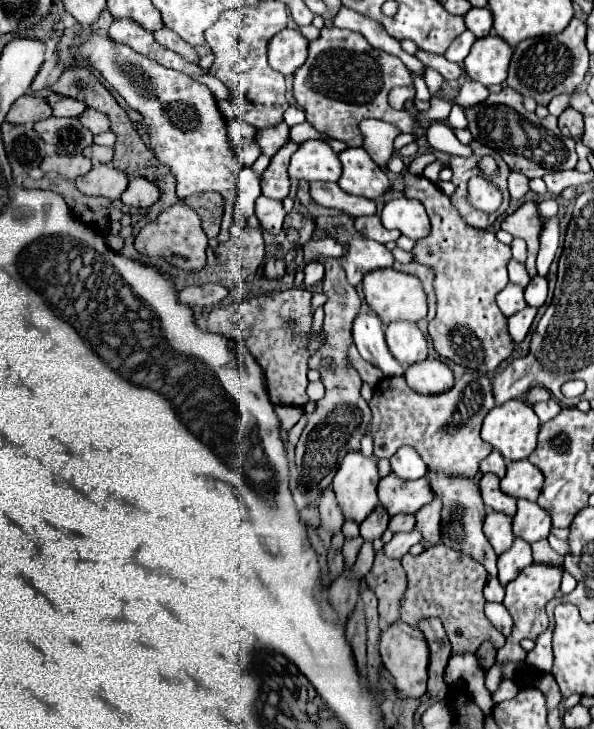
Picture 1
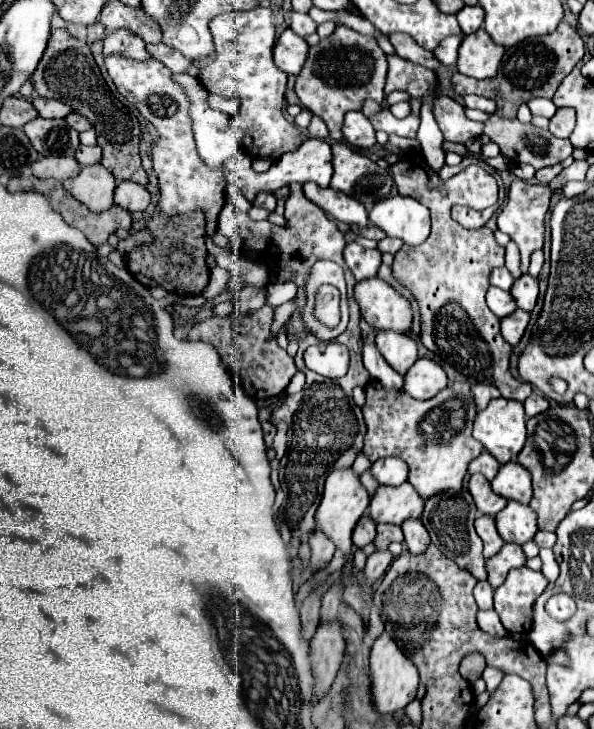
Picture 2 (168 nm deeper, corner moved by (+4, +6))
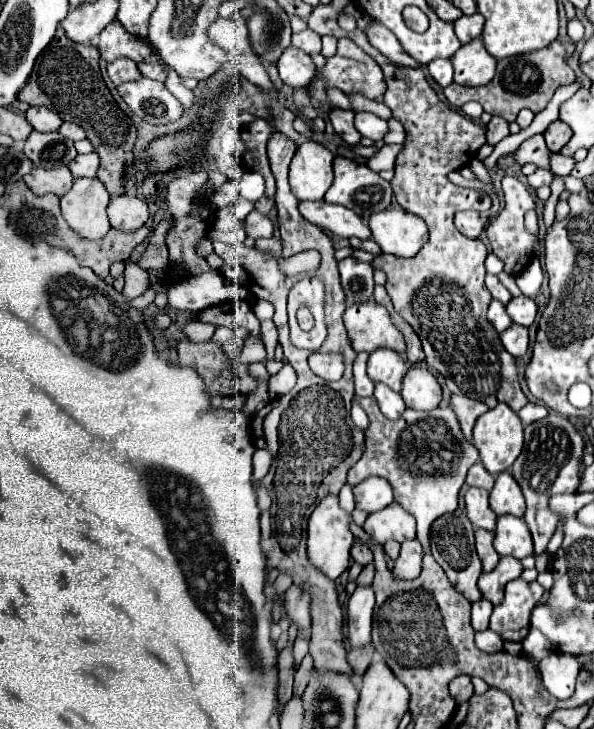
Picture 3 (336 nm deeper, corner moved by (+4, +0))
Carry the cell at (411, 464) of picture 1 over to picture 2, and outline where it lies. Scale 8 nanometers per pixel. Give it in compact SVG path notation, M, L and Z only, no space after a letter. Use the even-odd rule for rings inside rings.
M384 457L376 463L372 463L370 467L372 477L380 483L380 485L402 485L408 479L408 465L398 459L398 457Z

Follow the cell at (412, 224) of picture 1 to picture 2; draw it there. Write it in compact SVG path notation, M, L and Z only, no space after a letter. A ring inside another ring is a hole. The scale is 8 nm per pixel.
M386 197L372 207L368 217L388 237L402 239L406 245L420 245L430 235L430 211L412 197Z

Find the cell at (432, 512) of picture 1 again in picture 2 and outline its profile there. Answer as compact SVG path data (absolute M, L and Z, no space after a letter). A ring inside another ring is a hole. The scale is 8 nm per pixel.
M420 519L404 521L402 531L404 531L404 545L408 547L408 553L420 555L420 553L424 553L424 549L428 549L428 545L430 545L430 535L428 535L428 531L424 529L424 525L422 525Z

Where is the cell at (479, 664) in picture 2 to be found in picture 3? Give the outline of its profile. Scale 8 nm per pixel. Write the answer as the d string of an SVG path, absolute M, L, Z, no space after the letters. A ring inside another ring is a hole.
M458 675L456 679L452 679L450 695L456 699L456 703L464 703L474 695L474 687L470 679L472 679L470 675Z

